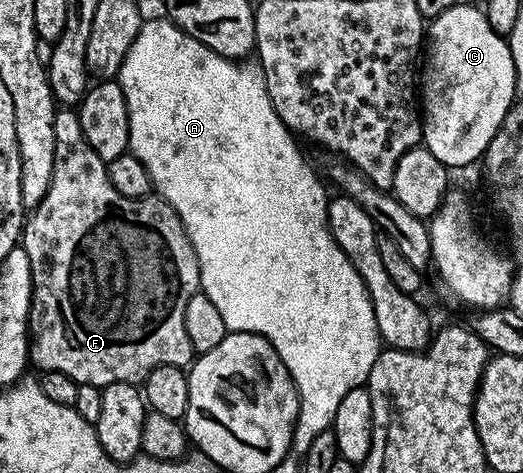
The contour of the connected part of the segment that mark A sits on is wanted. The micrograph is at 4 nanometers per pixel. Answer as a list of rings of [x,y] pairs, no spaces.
[[[148,18],[137,33],[133,45],[129,45],[129,53],[125,53],[125,61],[121,65],[117,82],[125,93],[125,105],[129,109],[129,151],[145,165],[151,178],[152,188],[177,213],[187,230],[189,241],[195,250],[199,262],[199,286],[202,294],[217,305],[221,318],[225,320],[228,332],[244,331],[259,335],[273,345],[273,349],[281,357],[287,374],[291,376],[294,390],[299,391],[299,412],[293,415],[291,447],[296,456],[302,457],[313,445],[317,433],[328,430],[337,413],[337,405],[341,404],[350,390],[364,386],[370,375],[370,369],[377,360],[381,350],[381,340],[377,321],[373,317],[373,305],[357,269],[345,257],[345,253],[335,243],[331,230],[327,227],[327,200],[329,191],[323,188],[324,180],[307,164],[305,156],[299,152],[296,136],[288,131],[286,125],[277,117],[277,109],[273,109],[273,101],[269,101],[267,82],[263,76],[263,68],[255,61],[232,61],[221,57],[213,49],[209,49],[201,41],[197,41],[189,33],[185,33],[171,22],[170,18]]]

